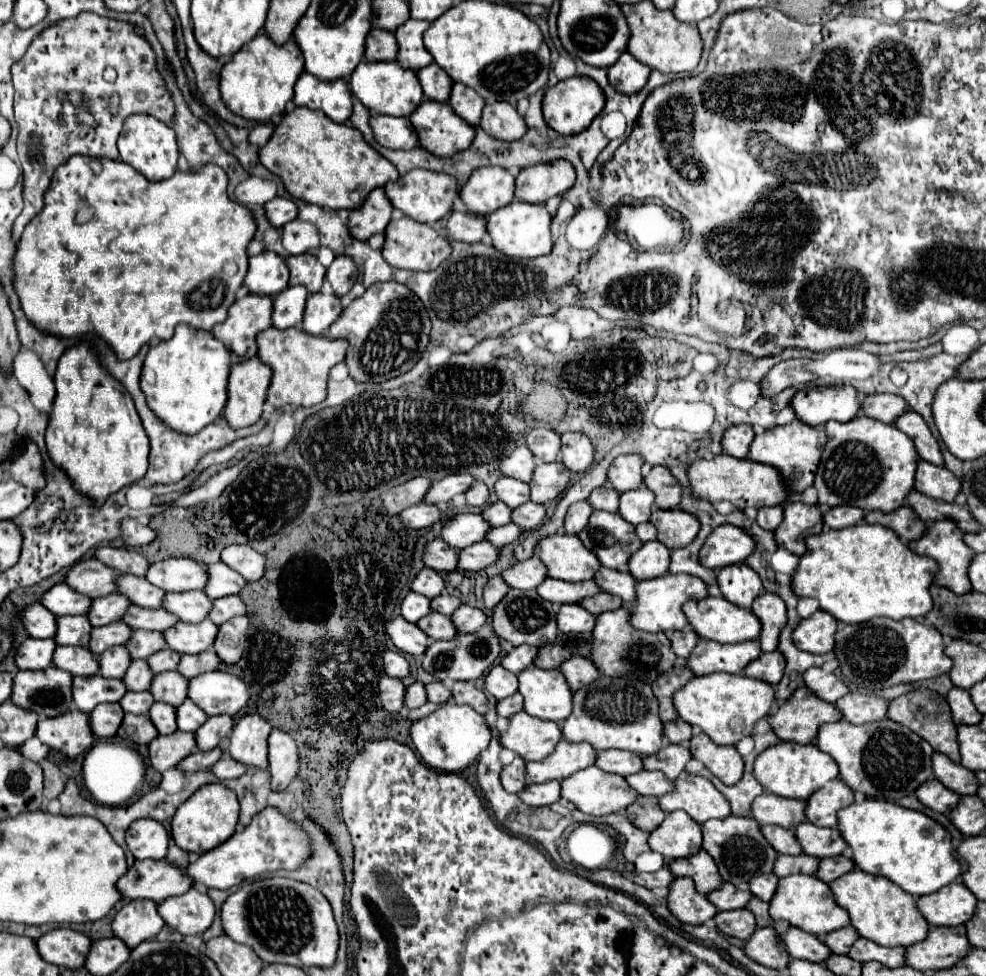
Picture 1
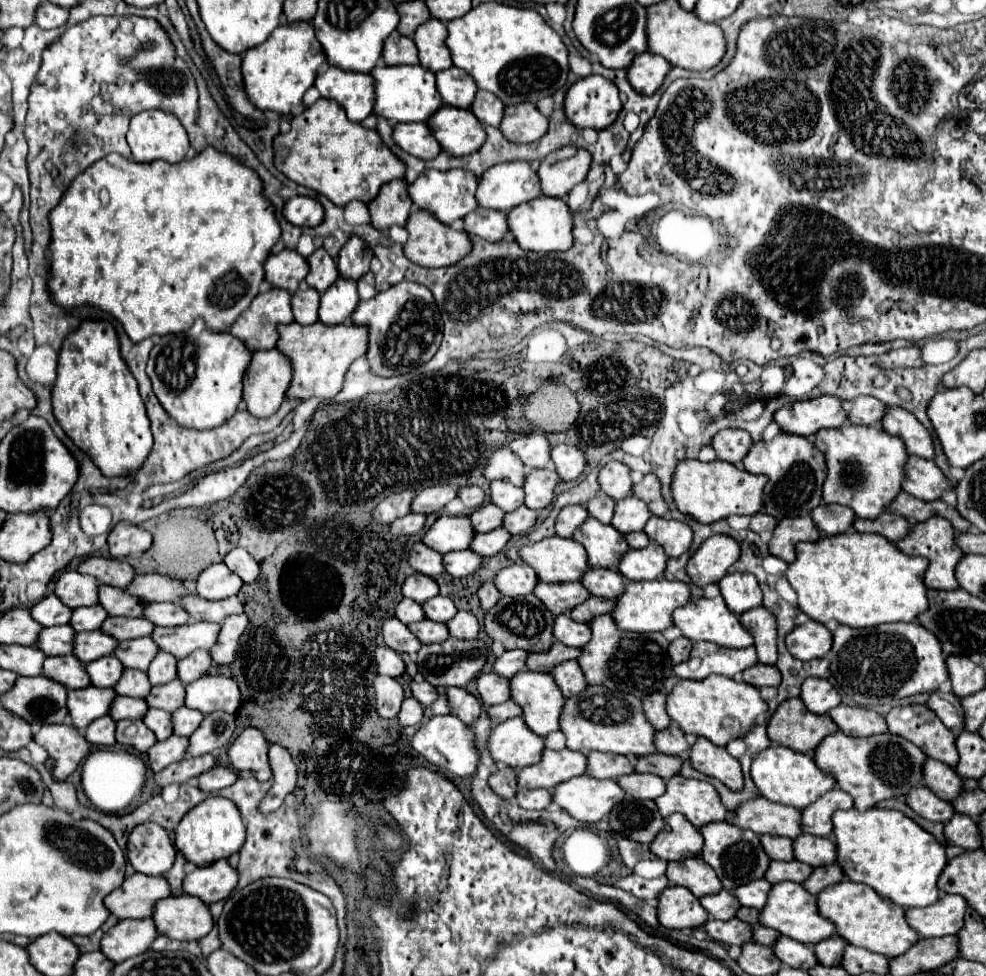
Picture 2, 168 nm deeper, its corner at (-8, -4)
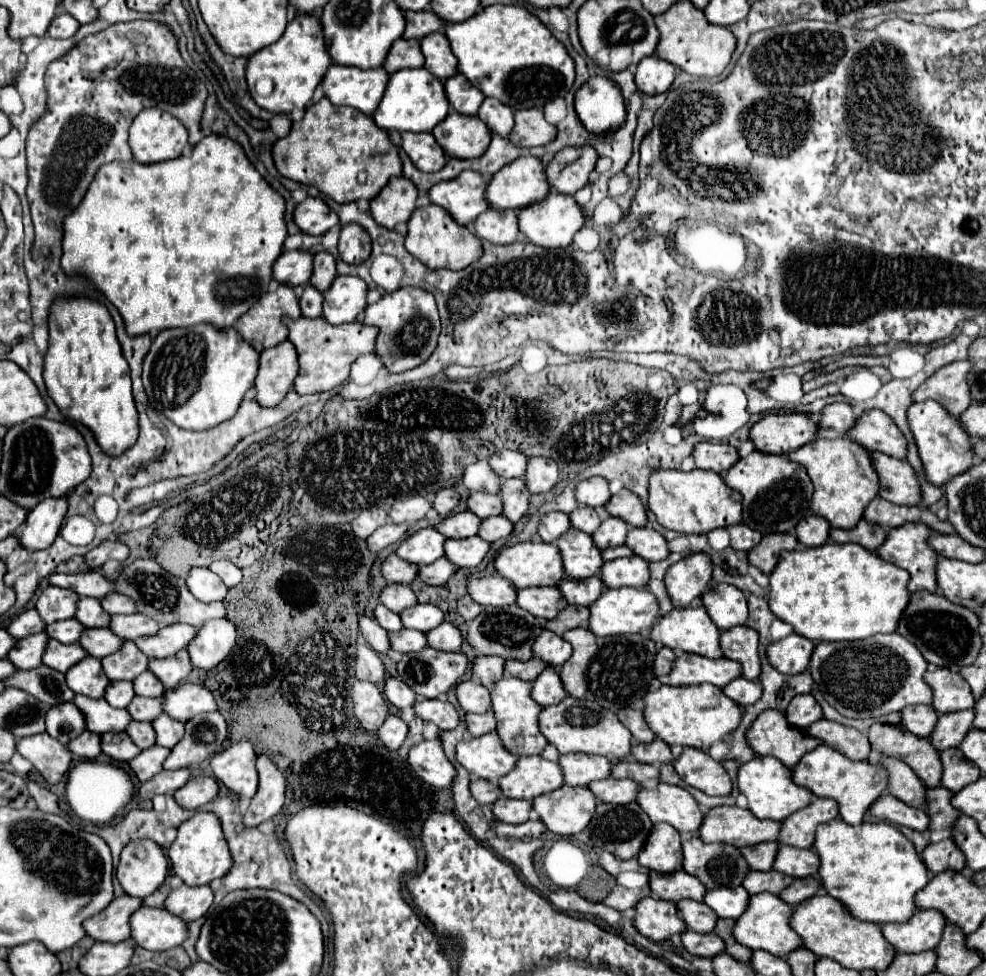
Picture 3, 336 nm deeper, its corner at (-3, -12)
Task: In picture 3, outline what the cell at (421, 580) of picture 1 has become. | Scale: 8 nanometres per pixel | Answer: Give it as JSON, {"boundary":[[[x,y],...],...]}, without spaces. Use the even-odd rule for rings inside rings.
{"boundary":[[[387,585],[379,593],[379,603],[391,609],[393,613],[401,613],[407,607],[417,605],[417,597],[409,585]]]}

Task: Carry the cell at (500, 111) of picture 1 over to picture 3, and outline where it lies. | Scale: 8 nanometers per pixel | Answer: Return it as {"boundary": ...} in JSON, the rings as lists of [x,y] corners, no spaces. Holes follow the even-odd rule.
{"boundary":[[[523,109],[515,111],[515,127],[509,135],[509,141],[517,147],[539,147],[555,139],[555,125],[547,123],[541,109]]]}

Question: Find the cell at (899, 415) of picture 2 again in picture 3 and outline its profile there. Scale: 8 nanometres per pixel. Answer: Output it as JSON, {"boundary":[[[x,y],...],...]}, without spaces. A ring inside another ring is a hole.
{"boundary":[[[865,411],[855,419],[851,431],[845,435],[869,451],[881,451],[897,459],[905,459],[907,455],[907,441],[903,433],[895,427],[895,423],[891,423],[891,417],[883,415],[883,411]]]}

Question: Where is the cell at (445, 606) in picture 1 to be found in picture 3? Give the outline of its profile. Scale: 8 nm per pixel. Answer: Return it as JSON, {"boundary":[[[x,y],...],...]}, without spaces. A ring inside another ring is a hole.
{"boundary":[[[415,605],[399,613],[403,627],[417,629],[421,633],[427,633],[429,629],[435,629],[443,623],[443,613],[435,605]]]}

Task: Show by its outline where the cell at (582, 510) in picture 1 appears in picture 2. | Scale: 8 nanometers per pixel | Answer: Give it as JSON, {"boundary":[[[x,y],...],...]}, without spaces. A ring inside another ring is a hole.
{"boundary":[[[568,505],[560,511],[556,519],[556,535],[572,537],[574,531],[588,519],[588,509],[584,505]]]}

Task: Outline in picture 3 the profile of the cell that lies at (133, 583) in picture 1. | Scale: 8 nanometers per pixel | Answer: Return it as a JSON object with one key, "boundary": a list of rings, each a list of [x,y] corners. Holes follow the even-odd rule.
{"boundary":[[[91,597],[79,599],[75,619],[79,619],[79,623],[83,623],[83,627],[87,627],[87,629],[109,627],[109,615],[103,611],[101,603],[97,599],[91,599]]]}

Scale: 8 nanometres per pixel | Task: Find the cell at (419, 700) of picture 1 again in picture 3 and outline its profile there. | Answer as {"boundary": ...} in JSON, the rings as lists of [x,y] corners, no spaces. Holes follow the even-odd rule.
{"boundary":[[[389,715],[387,719],[385,719],[385,723],[377,729],[377,735],[379,735],[379,741],[389,749],[389,751],[397,751],[401,745],[403,745],[403,741],[405,741],[405,737],[407,737],[407,731],[409,731],[409,727],[407,727],[407,723],[403,723],[399,717],[395,717],[395,715]]]}

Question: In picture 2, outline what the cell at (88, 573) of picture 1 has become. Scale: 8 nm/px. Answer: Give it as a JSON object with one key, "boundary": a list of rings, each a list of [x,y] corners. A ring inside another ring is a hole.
{"boundary":[[[64,571],[56,583],[54,593],[62,599],[62,603],[76,609],[82,605],[96,605],[98,587],[100,583],[92,575],[82,575],[78,571]]]}

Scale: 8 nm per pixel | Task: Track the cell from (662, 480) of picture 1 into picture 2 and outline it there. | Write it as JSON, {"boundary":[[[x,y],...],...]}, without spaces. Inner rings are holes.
{"boundary":[[[648,473],[640,483],[634,485],[634,497],[644,499],[652,511],[652,515],[666,517],[668,515],[668,505],[660,493],[660,479],[654,473]]]}

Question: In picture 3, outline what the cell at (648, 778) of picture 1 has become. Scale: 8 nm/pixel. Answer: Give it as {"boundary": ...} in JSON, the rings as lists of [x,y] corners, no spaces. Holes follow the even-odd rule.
{"boundary":[[[613,777],[589,783],[587,787],[593,791],[597,801],[615,803],[615,805],[627,805],[627,803],[635,801],[635,795],[639,791],[635,781],[631,781],[631,779],[613,779]]]}

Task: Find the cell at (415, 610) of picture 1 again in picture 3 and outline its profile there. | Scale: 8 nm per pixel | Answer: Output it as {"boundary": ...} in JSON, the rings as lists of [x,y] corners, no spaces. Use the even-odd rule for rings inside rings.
{"boundary":[[[377,605],[377,607],[375,607],[373,617],[375,617],[375,621],[377,621],[385,631],[389,631],[389,633],[403,629],[403,623],[399,621],[399,615],[395,615],[393,611],[385,609],[383,605]]]}

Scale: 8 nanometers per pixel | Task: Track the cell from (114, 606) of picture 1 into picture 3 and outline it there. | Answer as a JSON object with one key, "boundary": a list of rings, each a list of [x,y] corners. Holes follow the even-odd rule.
{"boundary":[[[65,619],[59,623],[51,623],[47,627],[47,635],[61,643],[77,643],[81,631],[83,631],[83,625],[77,619]]]}

